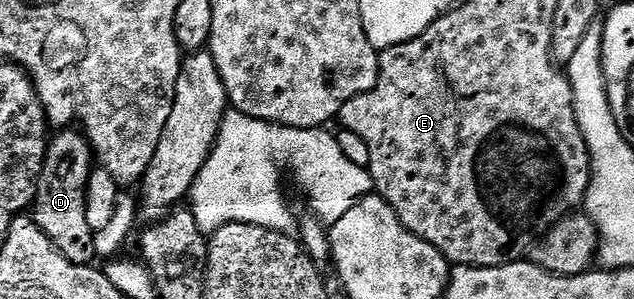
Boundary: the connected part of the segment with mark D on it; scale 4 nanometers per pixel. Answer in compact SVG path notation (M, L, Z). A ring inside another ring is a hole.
M68 127L48 140L39 179L35 182L35 225L51 240L56 251L74 265L91 265L97 257L94 249L96 230L89 227L89 219L85 215L87 181L92 168L93 154L86 137Z

